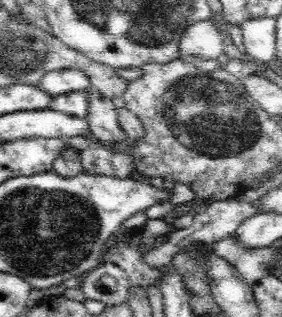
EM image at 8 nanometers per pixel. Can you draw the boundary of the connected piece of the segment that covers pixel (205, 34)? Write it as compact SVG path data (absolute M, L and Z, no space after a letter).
M210 20L193 23L182 31L178 39L178 57L191 62L196 56L200 60L217 59L224 54L222 38Z

